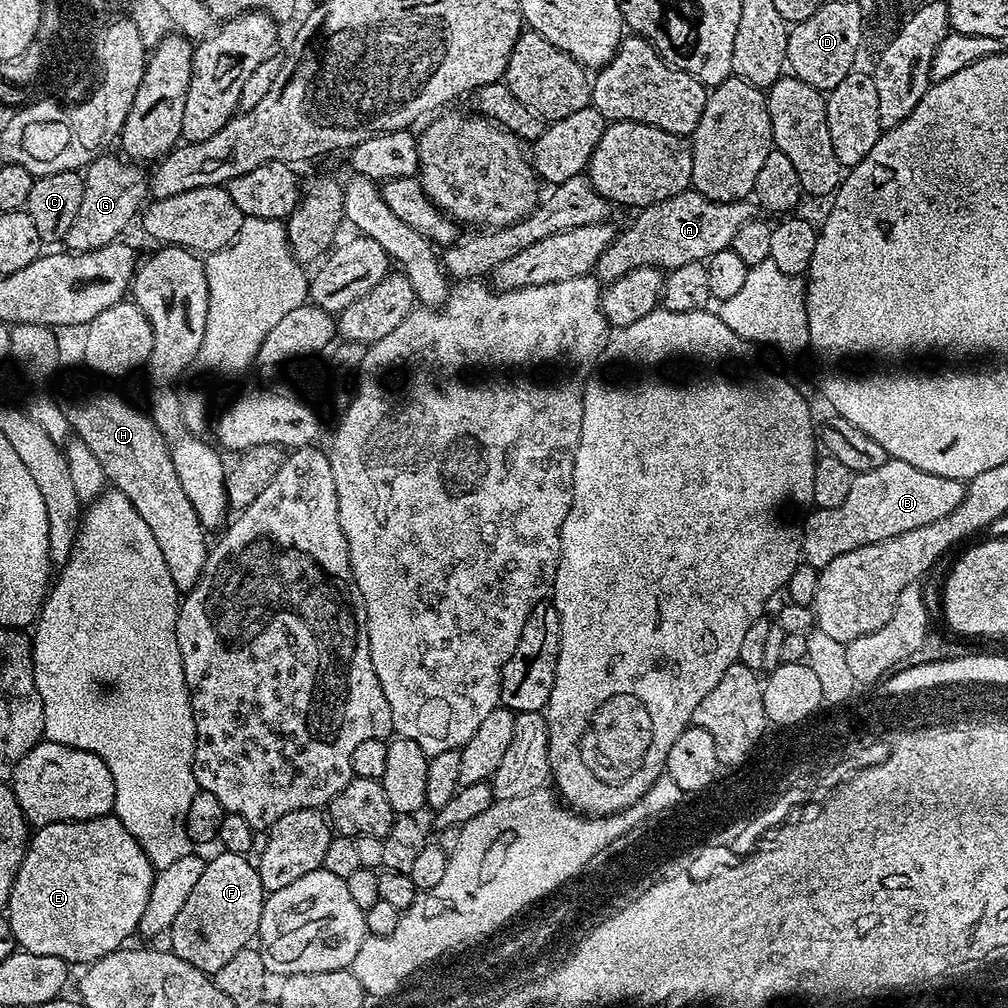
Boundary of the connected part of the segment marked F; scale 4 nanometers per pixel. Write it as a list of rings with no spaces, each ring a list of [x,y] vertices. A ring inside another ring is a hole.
[[[221,851],[220,856],[209,859],[202,870],[202,878],[190,890],[190,898],[182,902],[182,910],[172,922],[171,951],[200,972],[214,974],[238,950],[249,947],[251,938],[259,933],[260,919],[266,893],[255,863],[248,856]]]

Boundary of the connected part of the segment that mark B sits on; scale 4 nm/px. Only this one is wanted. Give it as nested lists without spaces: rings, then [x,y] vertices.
[[[891,458],[877,463],[869,472],[857,472],[851,477],[849,493],[836,509],[816,508],[808,516],[804,524],[804,532],[800,536],[802,560],[809,568],[822,569],[838,554],[846,554],[850,550],[858,550],[858,546],[870,546],[874,542],[886,542],[903,532],[914,530],[918,526],[926,526],[946,514],[950,514],[959,506],[964,497],[965,481],[947,480],[938,474],[926,474],[926,470],[918,470],[901,460]]]

